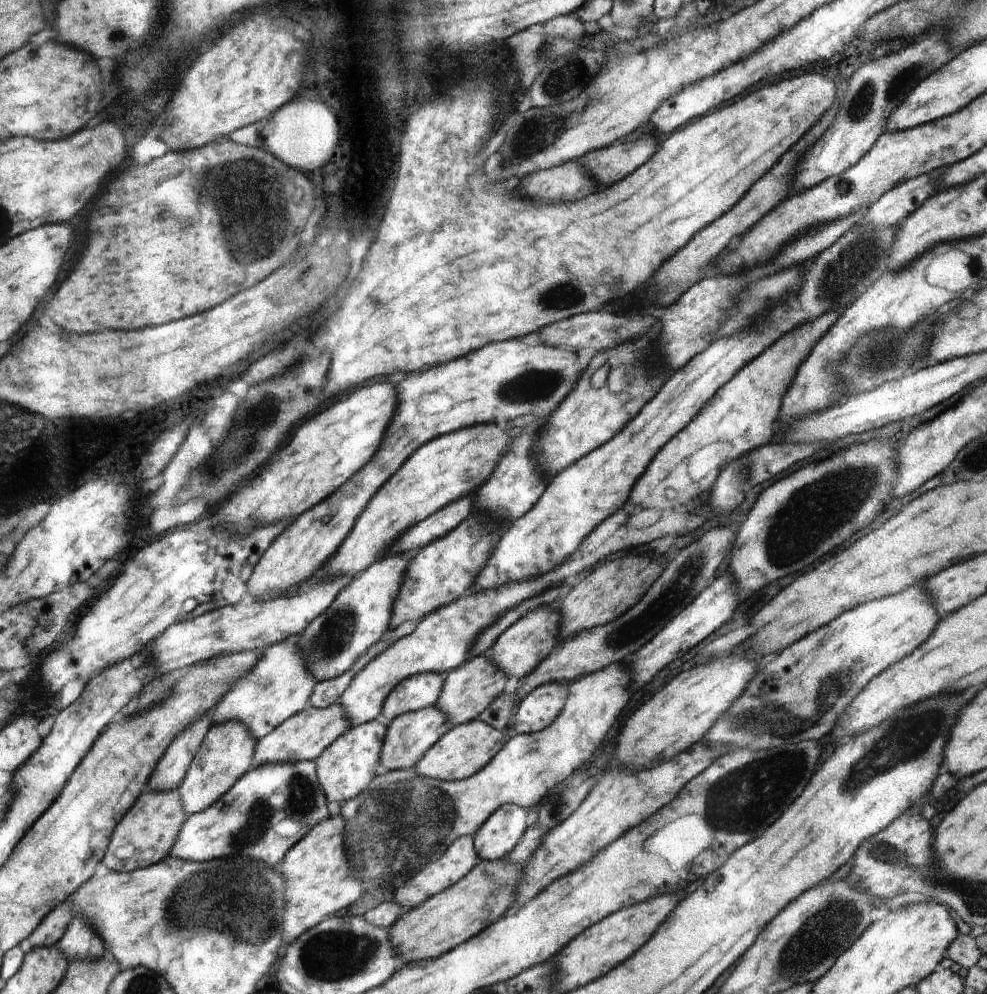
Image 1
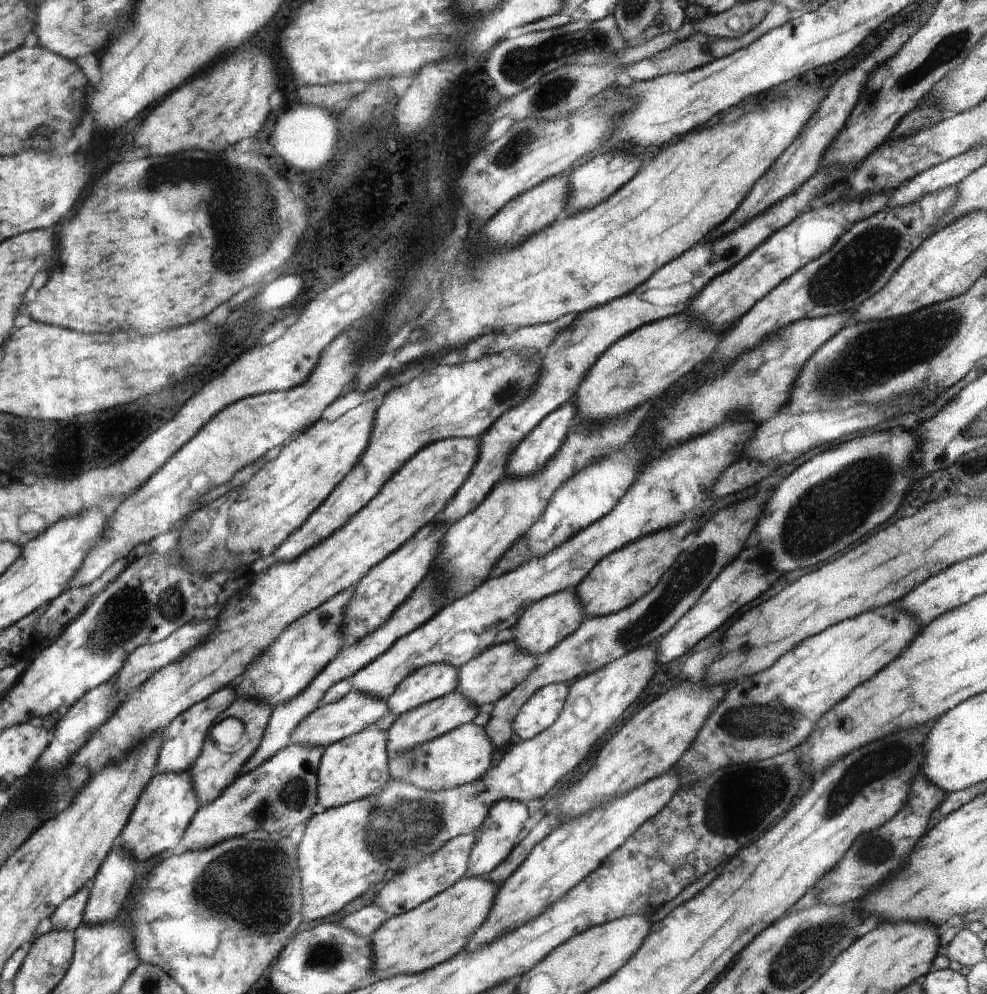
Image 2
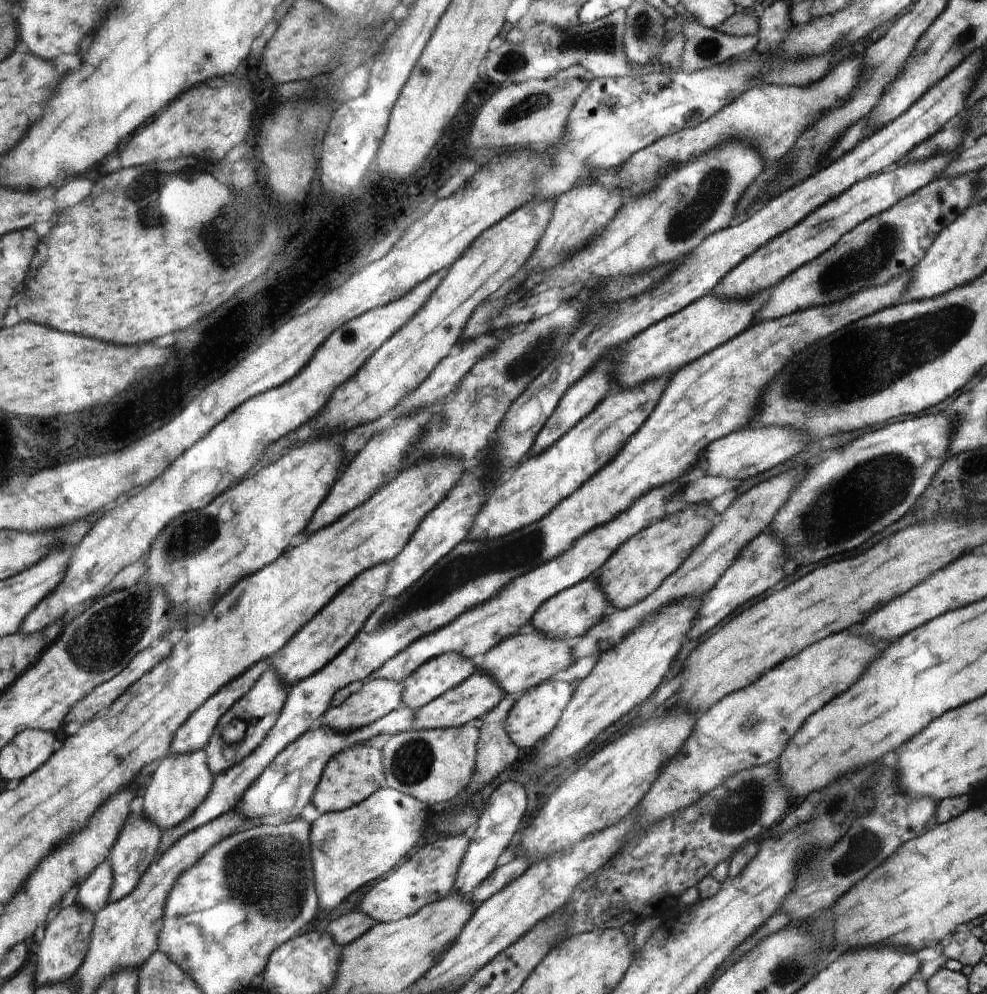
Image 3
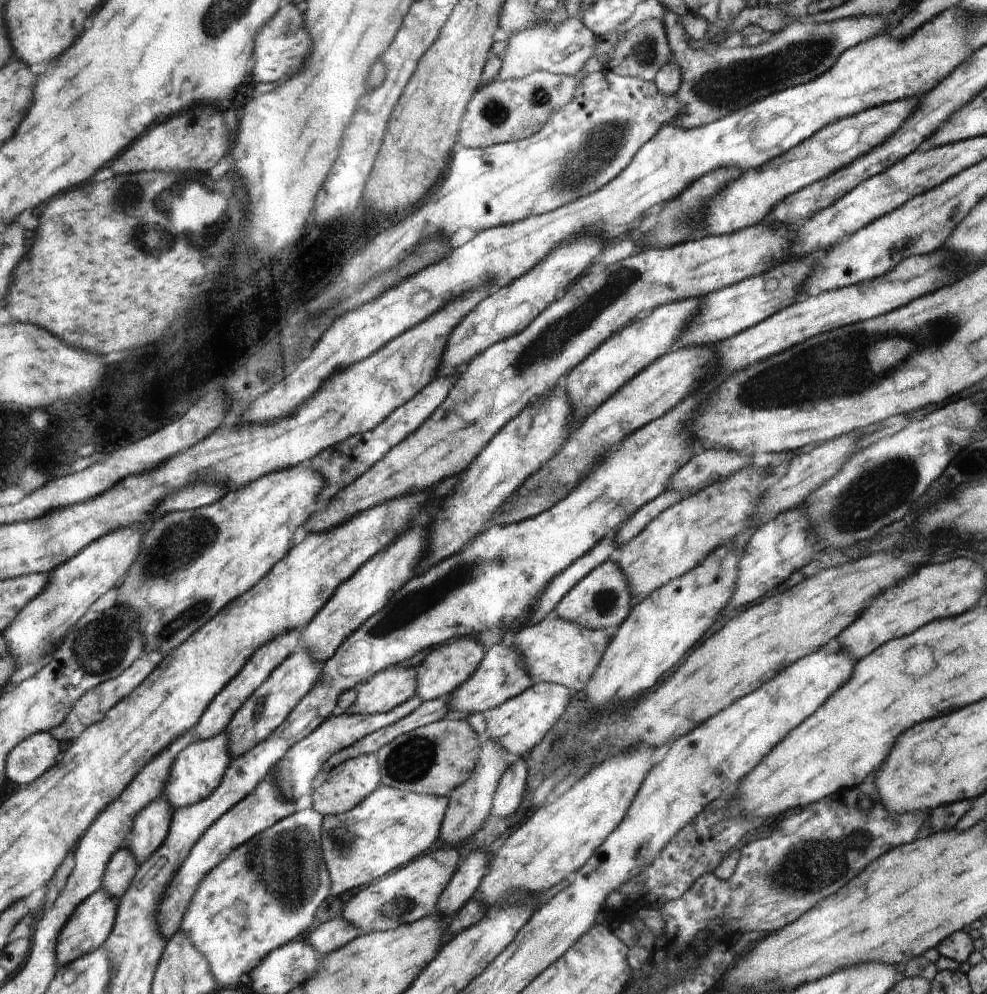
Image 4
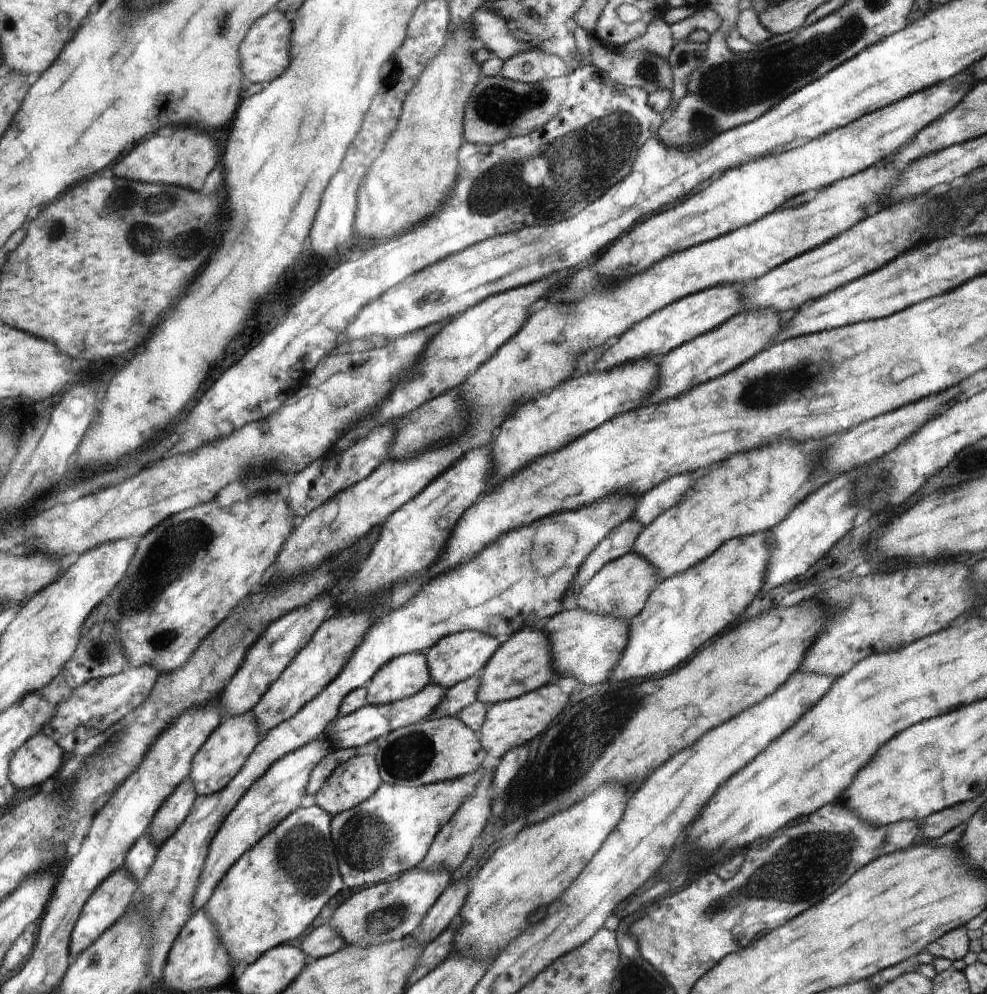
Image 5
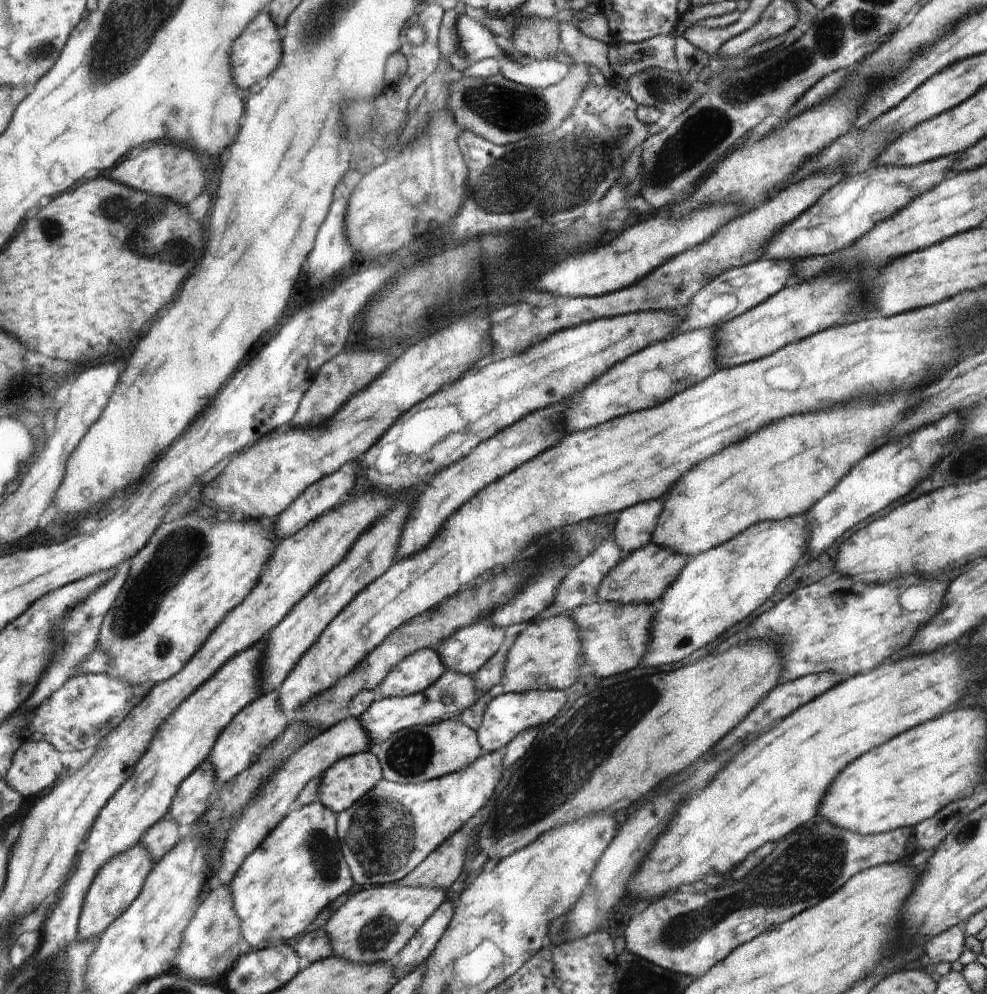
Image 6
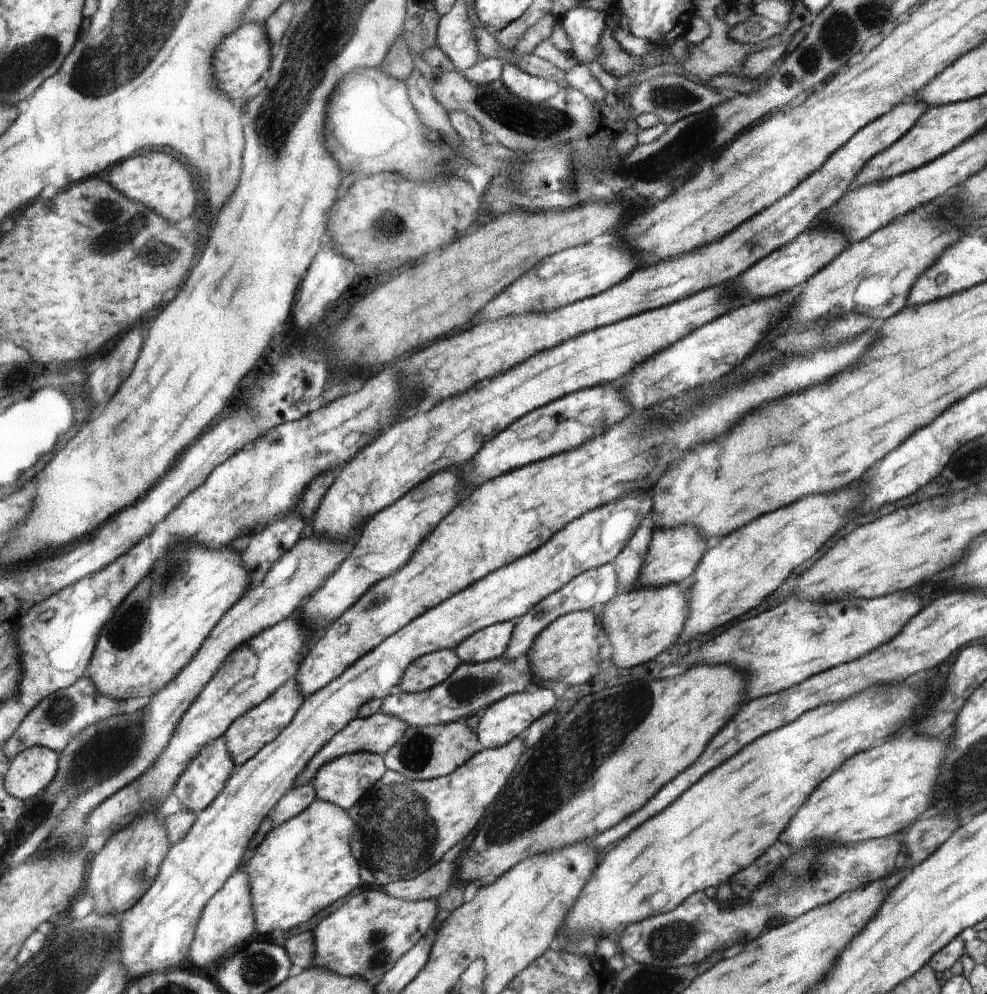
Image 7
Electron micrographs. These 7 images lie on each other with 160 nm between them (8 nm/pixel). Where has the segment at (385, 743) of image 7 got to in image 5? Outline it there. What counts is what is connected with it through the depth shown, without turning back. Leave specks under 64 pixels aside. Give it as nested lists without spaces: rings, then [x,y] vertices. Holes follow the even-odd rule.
[[[330,724],[314,741],[293,750],[286,757],[280,758],[247,790],[246,796],[235,806],[217,836],[213,839],[205,869],[201,873],[197,892],[193,897],[193,912],[204,908],[210,897],[215,894],[217,887],[220,886],[220,882],[231,870],[231,866],[244,853],[256,846],[272,829],[278,827],[300,807],[302,798],[307,794],[307,785],[310,784],[311,774],[316,766],[327,755],[334,753],[336,749],[340,749],[335,748],[329,737],[329,731],[332,727],[332,724]]]

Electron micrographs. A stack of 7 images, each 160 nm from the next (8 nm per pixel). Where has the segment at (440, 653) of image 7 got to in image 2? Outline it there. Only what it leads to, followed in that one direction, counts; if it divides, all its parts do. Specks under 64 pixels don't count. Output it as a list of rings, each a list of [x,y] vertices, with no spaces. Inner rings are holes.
[[[352,690],[338,702],[327,705],[320,704],[319,708],[297,727],[292,743],[308,743],[326,748],[328,745],[342,741],[343,738],[351,737],[353,734],[375,725],[377,720],[388,713],[387,698]]]

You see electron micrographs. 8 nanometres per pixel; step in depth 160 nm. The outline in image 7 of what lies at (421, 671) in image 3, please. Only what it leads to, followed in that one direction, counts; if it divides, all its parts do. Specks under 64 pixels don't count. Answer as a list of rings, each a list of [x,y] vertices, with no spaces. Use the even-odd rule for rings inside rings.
[[[505,621],[478,630],[456,646],[454,654],[463,664],[482,664],[503,657],[515,630],[516,621]]]

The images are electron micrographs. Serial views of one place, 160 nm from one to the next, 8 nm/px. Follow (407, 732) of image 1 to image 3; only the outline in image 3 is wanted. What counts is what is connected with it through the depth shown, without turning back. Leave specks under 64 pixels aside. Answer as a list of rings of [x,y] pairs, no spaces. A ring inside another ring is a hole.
[[[477,670],[462,684],[447,690],[442,696],[415,711],[416,717],[412,729],[445,729],[471,723],[490,713],[505,696],[505,690],[494,677]]]

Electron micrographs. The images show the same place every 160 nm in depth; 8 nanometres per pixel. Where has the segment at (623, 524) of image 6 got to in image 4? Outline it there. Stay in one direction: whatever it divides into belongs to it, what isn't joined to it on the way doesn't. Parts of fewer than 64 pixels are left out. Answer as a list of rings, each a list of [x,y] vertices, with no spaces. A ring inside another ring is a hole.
[[[709,450],[689,456],[671,478],[672,490],[682,494],[694,494],[706,488],[710,482],[728,478],[738,468],[744,468],[752,462],[752,455],[737,451]]]

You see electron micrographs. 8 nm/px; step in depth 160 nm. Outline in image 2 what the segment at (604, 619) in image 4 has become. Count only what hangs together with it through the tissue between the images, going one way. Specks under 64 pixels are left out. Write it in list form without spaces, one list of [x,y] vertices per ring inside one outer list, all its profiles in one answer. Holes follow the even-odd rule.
[[[576,590],[560,591],[532,604],[519,618],[519,625],[513,630],[514,638],[511,640],[521,651],[539,656],[548,649],[554,649],[559,642],[575,633],[584,620],[583,602],[578,598]]]

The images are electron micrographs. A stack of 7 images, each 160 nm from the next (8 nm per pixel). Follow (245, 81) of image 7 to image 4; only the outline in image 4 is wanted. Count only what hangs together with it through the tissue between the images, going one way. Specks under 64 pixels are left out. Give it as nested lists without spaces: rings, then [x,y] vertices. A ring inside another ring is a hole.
[[[294,4],[280,6],[280,14],[276,14],[276,18],[272,18],[268,26],[264,26],[260,38],[256,38],[256,82],[276,82],[276,84],[286,82],[302,66],[308,52],[310,52],[310,34],[304,28],[302,12]]]

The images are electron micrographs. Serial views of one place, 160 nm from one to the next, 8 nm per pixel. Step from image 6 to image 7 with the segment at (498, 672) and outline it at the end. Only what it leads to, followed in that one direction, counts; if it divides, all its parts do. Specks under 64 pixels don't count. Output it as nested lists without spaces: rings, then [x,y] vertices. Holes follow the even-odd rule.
[[[608,562],[608,564],[604,564],[604,566],[599,568],[590,568],[587,572],[582,572],[576,578],[572,578],[560,590],[556,590],[550,596],[540,600],[537,606],[530,608],[520,620],[516,621],[511,642],[508,644],[507,650],[504,650],[503,657],[508,658],[508,660],[516,660],[520,656],[527,655],[531,650],[532,644],[534,644],[534,640],[536,640],[536,636],[548,624],[552,624],[556,618],[575,611],[596,610],[606,604],[610,598],[620,592],[618,576],[614,568],[614,562]]]

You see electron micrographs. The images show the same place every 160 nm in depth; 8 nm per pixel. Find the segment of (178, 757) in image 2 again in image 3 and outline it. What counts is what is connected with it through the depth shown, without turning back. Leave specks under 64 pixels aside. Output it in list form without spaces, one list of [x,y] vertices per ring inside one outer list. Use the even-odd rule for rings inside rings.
[[[270,659],[252,665],[248,674],[242,674],[240,678],[236,678],[232,686],[224,686],[224,690],[220,690],[220,694],[216,694],[216,698],[212,698],[208,706],[200,706],[200,710],[196,710],[196,718],[192,718],[192,722],[188,722],[184,730],[180,730],[176,738],[176,750],[172,750],[172,753],[184,754],[204,749],[214,734],[214,728],[220,718],[237,700],[248,694],[254,683],[269,669],[268,664]]]

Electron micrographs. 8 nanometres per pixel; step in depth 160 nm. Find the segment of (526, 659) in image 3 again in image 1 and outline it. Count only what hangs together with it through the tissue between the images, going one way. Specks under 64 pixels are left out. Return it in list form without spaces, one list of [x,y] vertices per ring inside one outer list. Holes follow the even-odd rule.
[[[480,654],[458,669],[446,673],[447,678],[443,694],[436,701],[446,714],[452,727],[474,720],[484,712],[496,697],[503,692],[507,682],[507,676],[488,658],[486,654]]]

